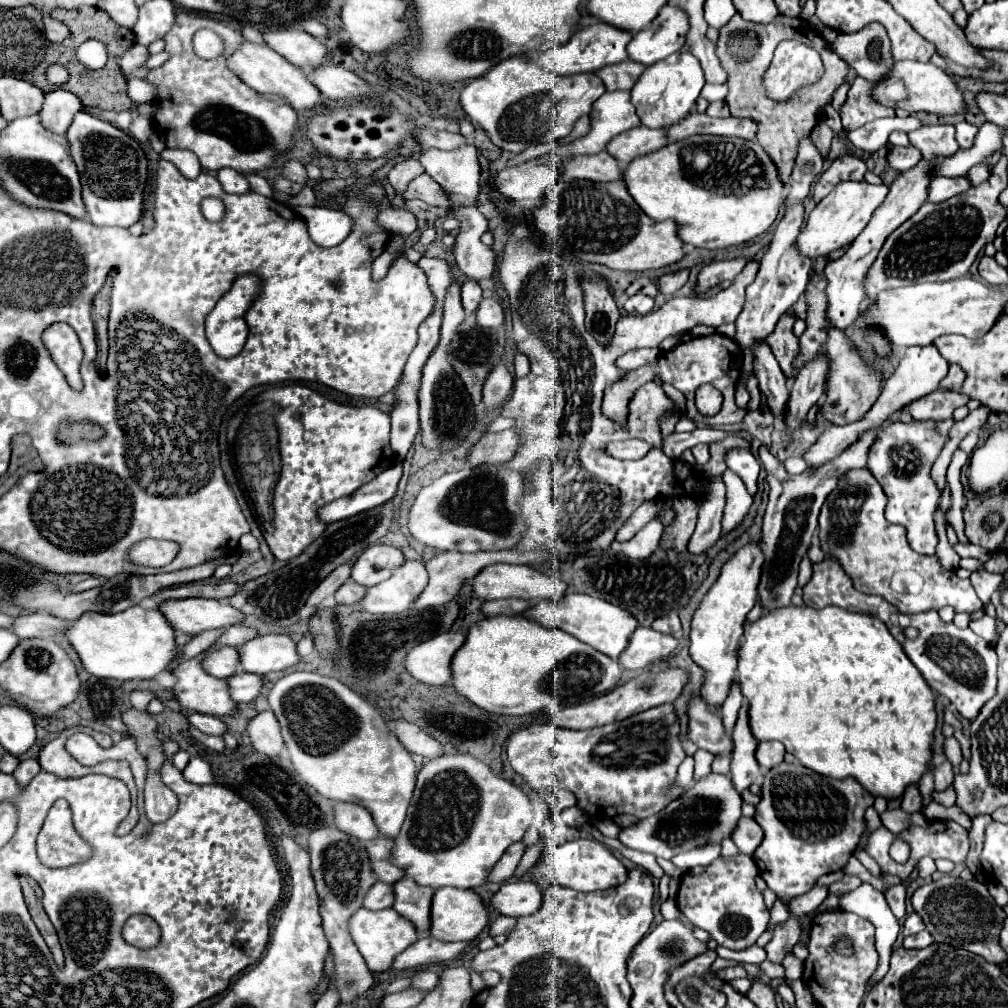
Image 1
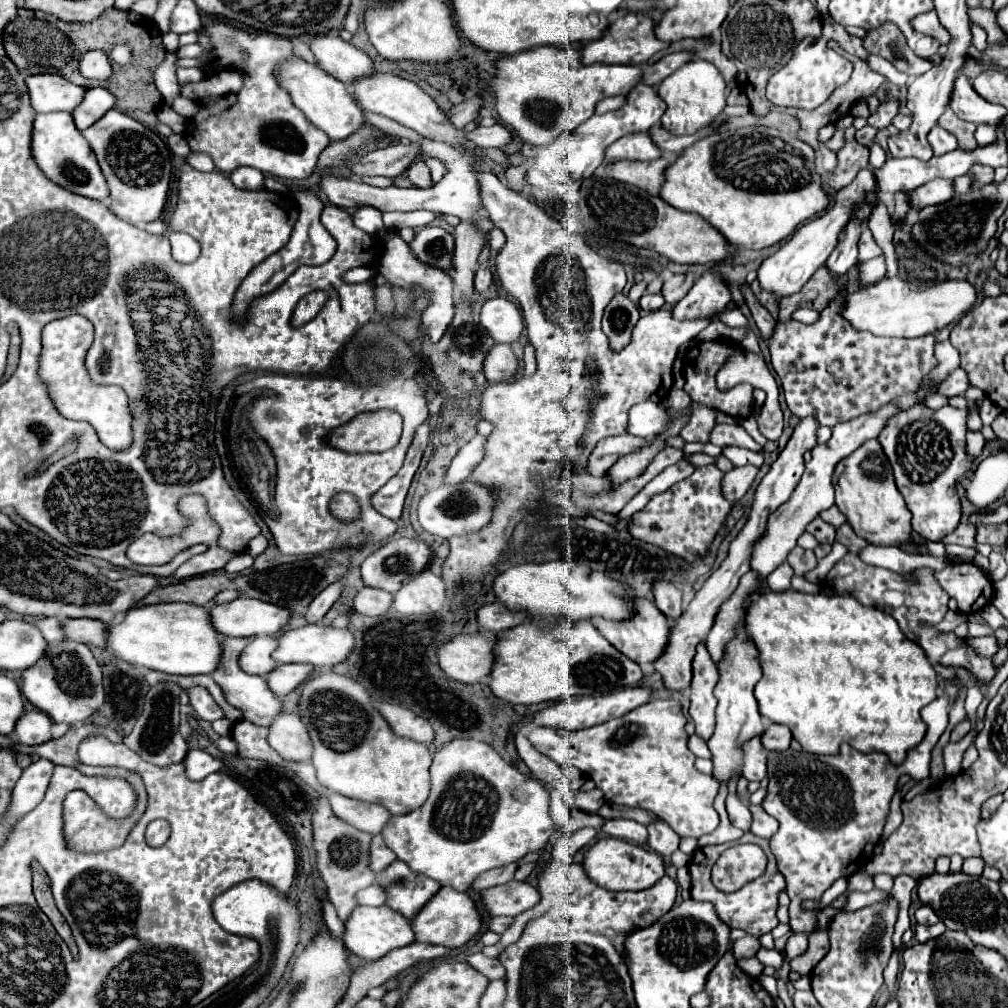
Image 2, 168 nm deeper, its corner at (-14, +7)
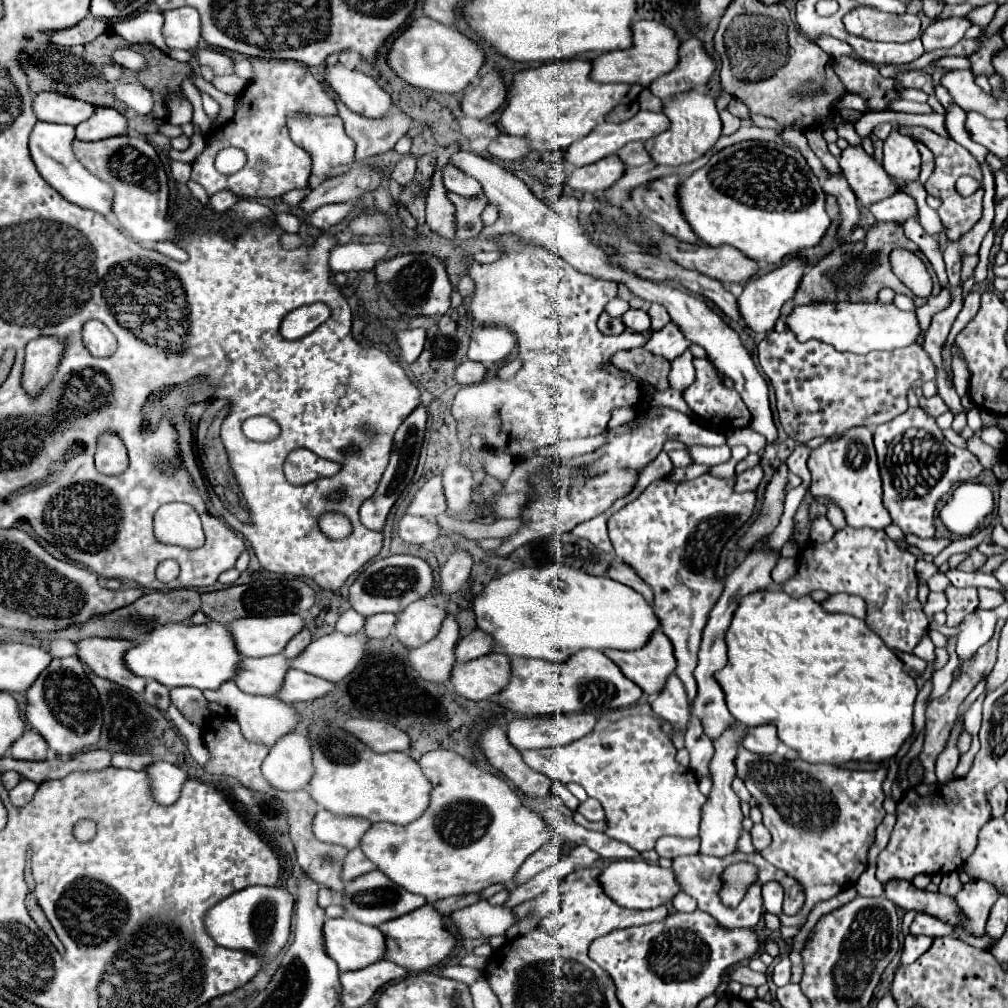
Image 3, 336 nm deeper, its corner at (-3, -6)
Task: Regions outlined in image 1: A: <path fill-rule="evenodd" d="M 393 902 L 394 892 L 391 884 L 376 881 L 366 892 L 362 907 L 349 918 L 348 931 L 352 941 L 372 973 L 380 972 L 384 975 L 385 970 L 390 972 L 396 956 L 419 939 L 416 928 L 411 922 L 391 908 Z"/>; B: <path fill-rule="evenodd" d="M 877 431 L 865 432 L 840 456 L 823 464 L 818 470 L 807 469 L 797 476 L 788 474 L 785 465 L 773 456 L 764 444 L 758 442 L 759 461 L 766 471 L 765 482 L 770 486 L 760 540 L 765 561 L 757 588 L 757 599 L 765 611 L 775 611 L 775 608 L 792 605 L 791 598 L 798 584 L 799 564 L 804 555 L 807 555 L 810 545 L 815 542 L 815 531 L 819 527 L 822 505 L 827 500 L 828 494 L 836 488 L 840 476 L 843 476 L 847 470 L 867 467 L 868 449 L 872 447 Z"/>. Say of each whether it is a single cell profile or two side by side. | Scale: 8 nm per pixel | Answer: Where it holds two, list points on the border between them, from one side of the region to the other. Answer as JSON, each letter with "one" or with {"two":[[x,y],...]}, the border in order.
{"A":{"two":[[362,907],[368,909],[390,907]]},"B":"one"}

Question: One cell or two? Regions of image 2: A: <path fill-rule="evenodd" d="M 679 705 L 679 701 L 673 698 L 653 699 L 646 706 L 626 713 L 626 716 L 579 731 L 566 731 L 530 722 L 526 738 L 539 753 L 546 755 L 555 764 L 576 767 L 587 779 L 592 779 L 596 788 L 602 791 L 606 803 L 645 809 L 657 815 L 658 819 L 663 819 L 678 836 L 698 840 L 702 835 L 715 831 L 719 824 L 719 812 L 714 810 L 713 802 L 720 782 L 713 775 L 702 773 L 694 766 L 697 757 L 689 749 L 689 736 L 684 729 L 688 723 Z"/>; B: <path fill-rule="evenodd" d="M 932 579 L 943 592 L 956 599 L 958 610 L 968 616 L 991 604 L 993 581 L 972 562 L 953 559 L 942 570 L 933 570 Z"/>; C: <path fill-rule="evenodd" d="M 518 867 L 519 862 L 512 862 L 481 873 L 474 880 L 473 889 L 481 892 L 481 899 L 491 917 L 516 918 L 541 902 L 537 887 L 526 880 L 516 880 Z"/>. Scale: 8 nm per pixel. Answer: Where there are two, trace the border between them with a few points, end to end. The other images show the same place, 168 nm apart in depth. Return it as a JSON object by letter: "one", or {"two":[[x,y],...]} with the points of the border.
{"A":"one","B":"one","C":{"two":[[515,878],[486,888],[481,892]]}}

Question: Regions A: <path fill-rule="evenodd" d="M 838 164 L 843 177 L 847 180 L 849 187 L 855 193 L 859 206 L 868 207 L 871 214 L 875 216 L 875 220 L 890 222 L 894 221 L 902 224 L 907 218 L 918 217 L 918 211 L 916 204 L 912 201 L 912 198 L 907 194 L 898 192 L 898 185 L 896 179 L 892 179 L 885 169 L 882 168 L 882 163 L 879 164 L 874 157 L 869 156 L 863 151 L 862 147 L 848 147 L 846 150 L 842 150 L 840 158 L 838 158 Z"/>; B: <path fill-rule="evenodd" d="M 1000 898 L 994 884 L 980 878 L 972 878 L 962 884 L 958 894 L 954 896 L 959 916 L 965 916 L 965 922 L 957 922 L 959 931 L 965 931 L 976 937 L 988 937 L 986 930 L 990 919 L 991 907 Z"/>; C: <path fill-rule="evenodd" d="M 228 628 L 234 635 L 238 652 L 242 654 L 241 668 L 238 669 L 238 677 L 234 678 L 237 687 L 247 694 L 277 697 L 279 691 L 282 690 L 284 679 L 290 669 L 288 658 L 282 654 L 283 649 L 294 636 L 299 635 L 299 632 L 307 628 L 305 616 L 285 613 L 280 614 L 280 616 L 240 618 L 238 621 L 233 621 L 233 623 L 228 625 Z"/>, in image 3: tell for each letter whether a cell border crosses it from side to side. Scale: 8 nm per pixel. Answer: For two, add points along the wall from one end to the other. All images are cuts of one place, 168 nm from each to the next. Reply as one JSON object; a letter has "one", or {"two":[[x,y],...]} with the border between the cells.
{"A":{"two":[[897,190],[888,197],[875,201],[868,207]]},"B":"one","C":{"two":[[281,653],[260,657],[242,657]]}}

